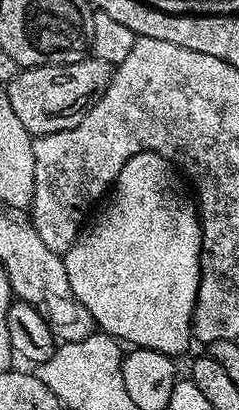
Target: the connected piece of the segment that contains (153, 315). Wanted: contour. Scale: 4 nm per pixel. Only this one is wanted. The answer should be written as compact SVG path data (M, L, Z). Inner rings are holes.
M142 150L125 160L109 197L102 203L103 211L90 219L91 227L89 222L62 255L73 296L89 308L96 327L102 333L111 335L120 343L128 342L128 347L168 356L185 353L193 343L191 317L199 291L199 253L203 251L196 203L190 193L187 195L183 191L184 183L181 178L179 183L178 177L176 167L162 154L152 150Z

